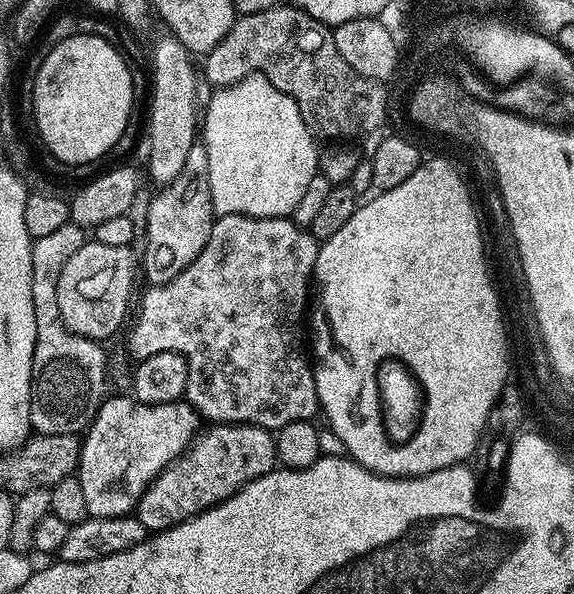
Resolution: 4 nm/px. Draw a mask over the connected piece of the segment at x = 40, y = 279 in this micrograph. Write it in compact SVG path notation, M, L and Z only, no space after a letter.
M75 224L59 227L51 235L36 238L31 251L31 299L35 307L35 355L31 387L30 426L47 435L84 434L106 396L105 345L75 335L63 323L57 298L59 277L67 259L79 251L87 240L86 230Z

